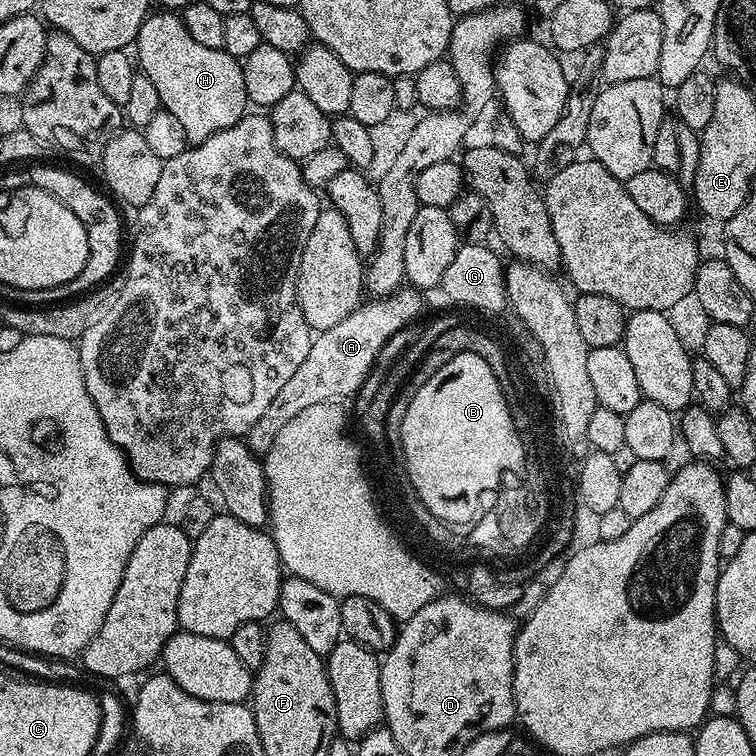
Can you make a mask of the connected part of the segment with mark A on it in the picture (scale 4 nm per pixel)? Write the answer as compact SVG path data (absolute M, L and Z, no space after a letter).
M402 286L391 296L374 298L361 304L342 322L319 333L313 339L305 361L294 370L293 377L278 390L278 395L270 402L269 408L245 433L247 447L257 454L266 454L272 448L278 431L302 410L357 395L389 338L394 333L403 331L409 325L407 323L421 312L421 296L423 295L419 289Z

